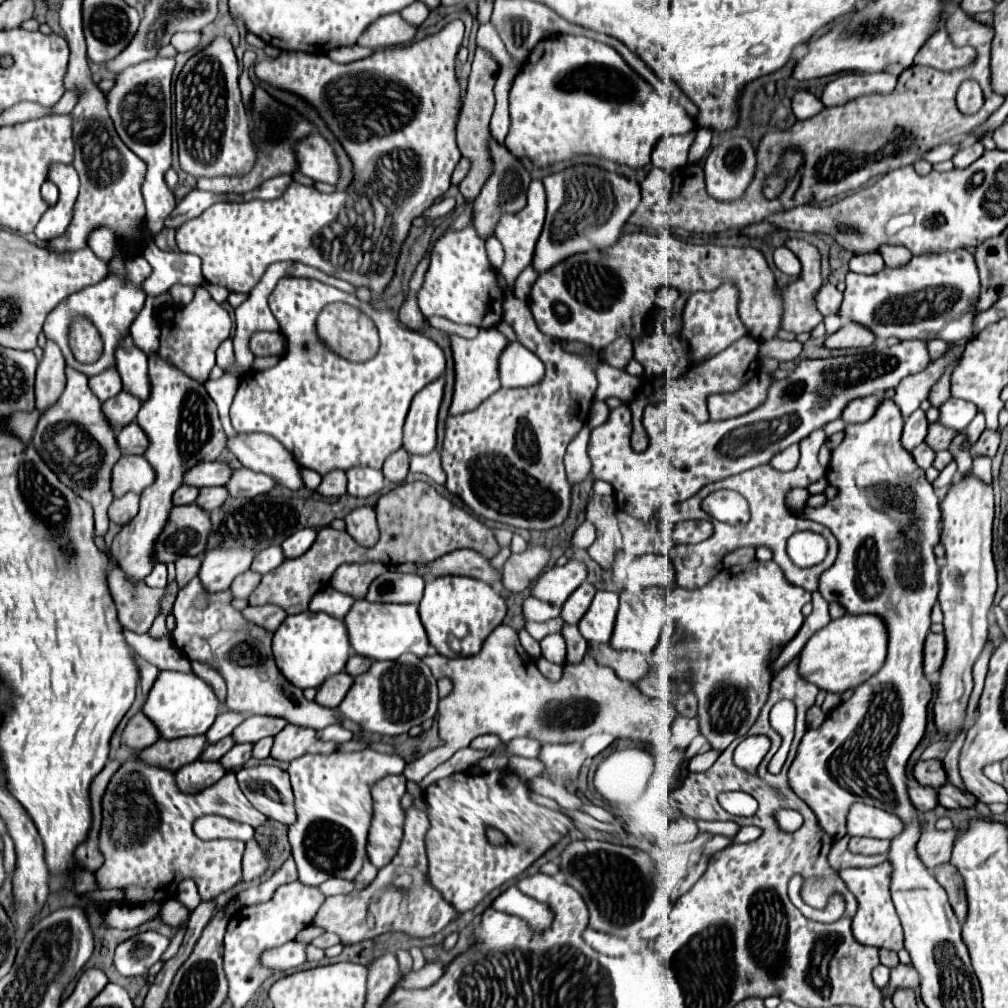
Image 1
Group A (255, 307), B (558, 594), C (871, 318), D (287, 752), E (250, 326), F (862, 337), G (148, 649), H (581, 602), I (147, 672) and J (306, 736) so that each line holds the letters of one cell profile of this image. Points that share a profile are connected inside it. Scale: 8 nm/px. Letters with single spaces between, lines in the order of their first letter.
A E
B
C
D J
F
G
H
I

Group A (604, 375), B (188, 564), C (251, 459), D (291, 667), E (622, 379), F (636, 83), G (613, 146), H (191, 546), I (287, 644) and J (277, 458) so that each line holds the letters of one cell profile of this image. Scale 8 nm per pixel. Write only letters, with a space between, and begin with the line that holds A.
A E
B
C J
D I
F G
H

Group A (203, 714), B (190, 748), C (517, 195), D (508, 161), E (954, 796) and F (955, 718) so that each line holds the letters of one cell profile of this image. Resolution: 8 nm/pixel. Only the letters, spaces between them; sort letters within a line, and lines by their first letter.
A
B
C D
E
F

